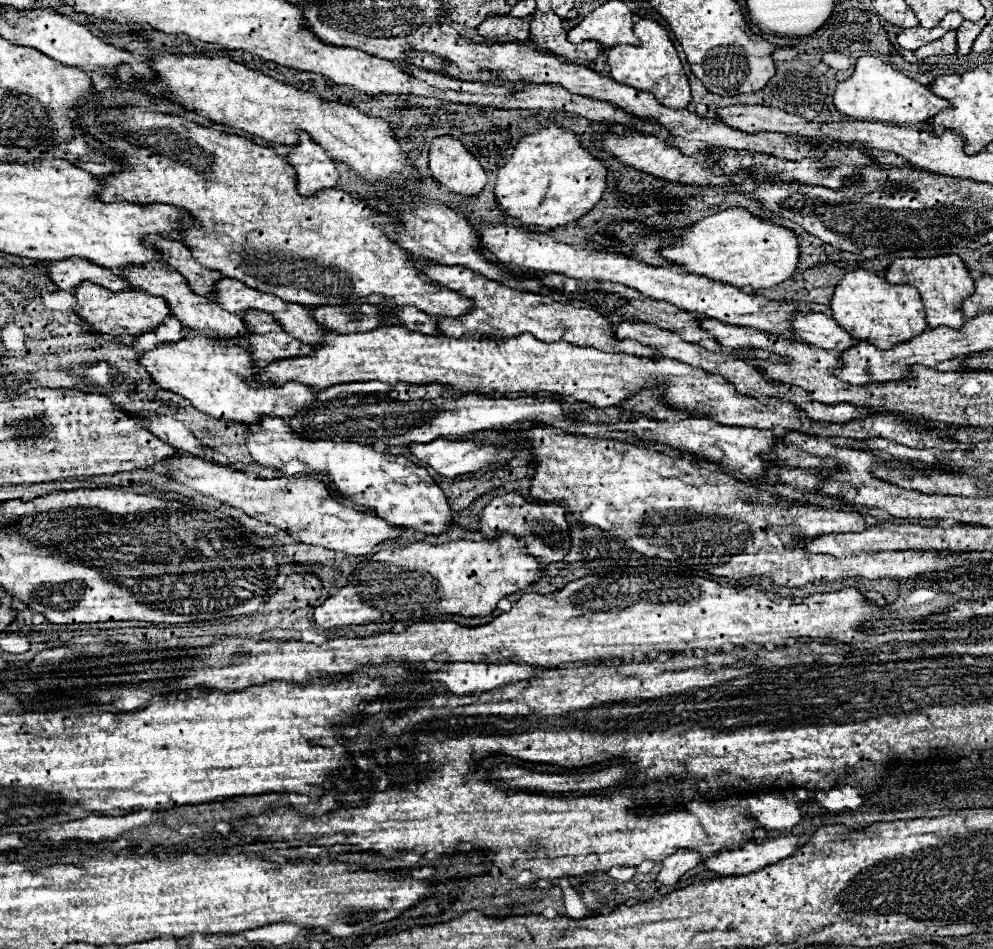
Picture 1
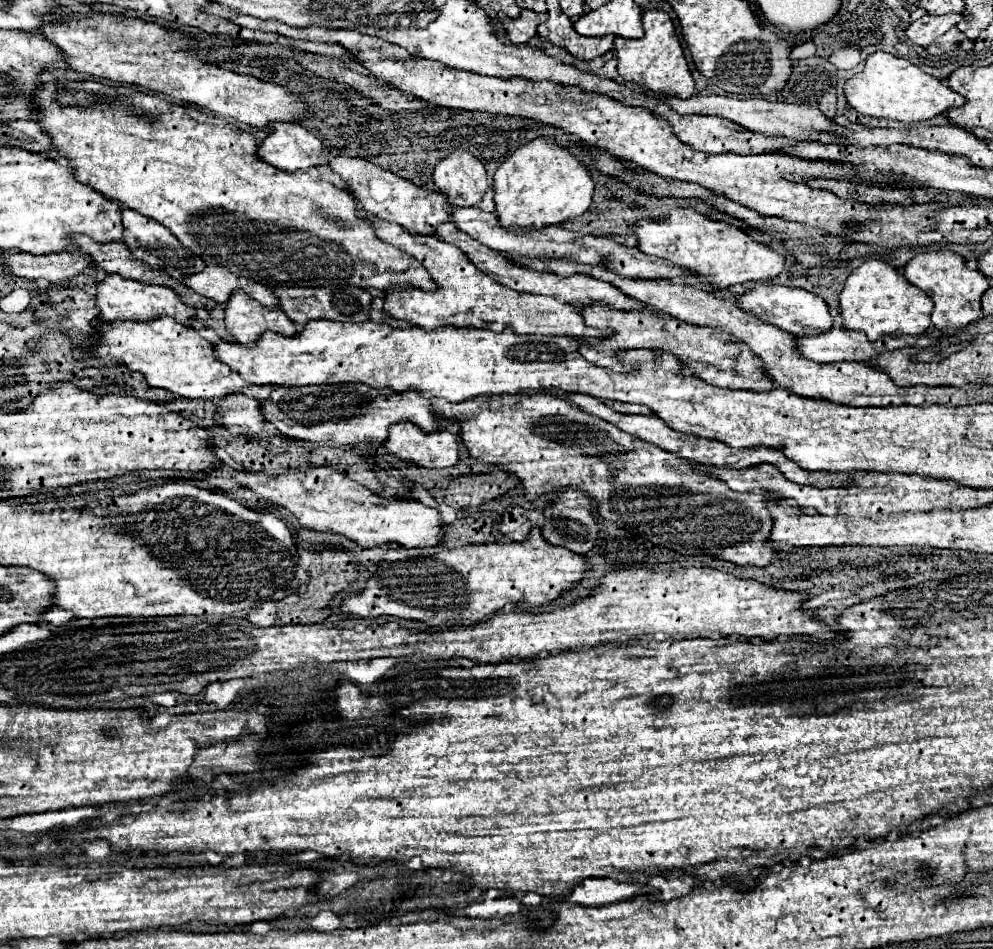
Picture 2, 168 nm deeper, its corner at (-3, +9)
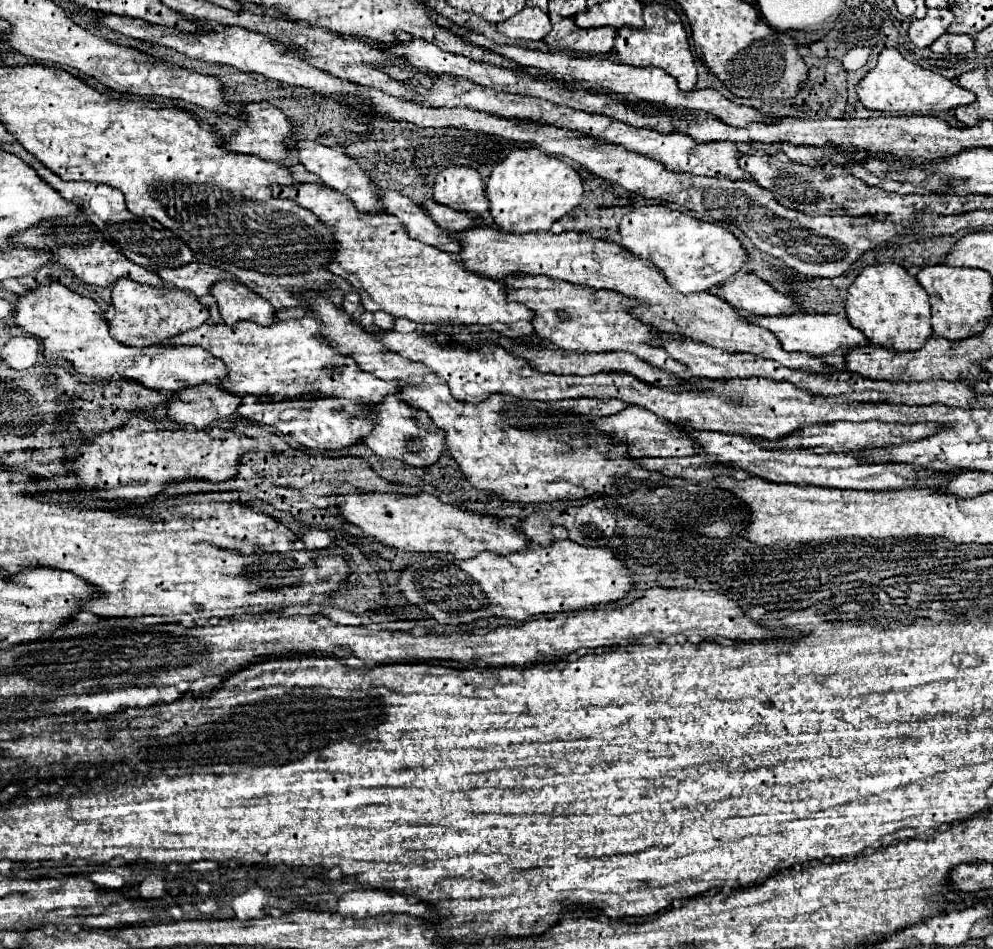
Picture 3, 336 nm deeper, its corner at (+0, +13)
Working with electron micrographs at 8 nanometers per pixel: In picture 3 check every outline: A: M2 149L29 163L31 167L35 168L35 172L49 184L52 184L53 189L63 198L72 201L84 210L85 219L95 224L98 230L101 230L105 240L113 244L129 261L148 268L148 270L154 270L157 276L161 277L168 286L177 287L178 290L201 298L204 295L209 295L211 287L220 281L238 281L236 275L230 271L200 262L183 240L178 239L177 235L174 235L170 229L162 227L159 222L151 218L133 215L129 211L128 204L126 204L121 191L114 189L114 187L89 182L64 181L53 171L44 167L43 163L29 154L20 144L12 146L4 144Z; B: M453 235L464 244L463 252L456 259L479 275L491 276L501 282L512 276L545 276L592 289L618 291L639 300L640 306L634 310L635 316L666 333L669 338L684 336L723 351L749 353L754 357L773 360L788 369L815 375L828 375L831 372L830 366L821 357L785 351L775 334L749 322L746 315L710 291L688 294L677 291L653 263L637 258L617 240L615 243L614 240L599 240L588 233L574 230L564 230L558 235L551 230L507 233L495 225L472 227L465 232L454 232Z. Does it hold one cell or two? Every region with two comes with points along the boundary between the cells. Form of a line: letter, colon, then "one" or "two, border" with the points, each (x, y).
A: two, border (197, 259), (187, 262), (183, 266), (161, 266), (154, 270)
B: one

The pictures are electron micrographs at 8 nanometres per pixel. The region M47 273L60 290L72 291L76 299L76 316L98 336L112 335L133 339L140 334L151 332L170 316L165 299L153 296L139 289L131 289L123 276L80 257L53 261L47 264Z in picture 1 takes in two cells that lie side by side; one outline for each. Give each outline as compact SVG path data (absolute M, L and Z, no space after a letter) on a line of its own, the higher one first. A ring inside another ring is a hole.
M80 257L68 258L68 260L53 261L47 264L47 273L53 283L60 290L73 291L77 285L86 281L98 284L102 288L108 288L112 292L121 292L131 289L123 276L101 267L87 259Z
M86 281L77 285L72 293L76 299L76 316L98 336L112 335L113 338L128 338L127 334L129 334L129 339L133 339L140 334L155 330L167 316L170 316L170 309L165 299L139 289L112 292L108 288Z

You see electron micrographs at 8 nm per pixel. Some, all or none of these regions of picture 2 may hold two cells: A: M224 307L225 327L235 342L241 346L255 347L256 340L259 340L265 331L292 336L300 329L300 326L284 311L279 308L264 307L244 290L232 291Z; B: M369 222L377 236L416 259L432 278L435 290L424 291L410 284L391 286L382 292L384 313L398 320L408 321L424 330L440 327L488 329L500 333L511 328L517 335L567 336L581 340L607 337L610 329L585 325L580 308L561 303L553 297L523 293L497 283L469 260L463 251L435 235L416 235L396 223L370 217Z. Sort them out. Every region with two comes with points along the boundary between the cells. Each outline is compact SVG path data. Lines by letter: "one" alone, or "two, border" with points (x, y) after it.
A: one
B: one

